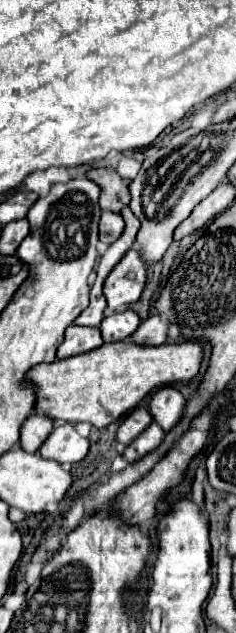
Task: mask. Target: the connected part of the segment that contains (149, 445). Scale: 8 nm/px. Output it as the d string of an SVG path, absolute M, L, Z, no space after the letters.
M153 423L149 425L149 429L145 429L145 433L141 437L137 437L137 441L133 441L133 445L129 445L123 453L123 457L129 461L129 463L137 463L139 459L143 459L145 455L153 453L165 439L165 431Z

